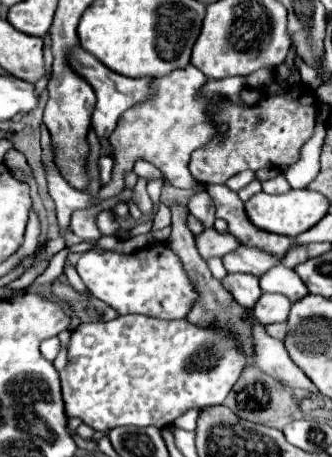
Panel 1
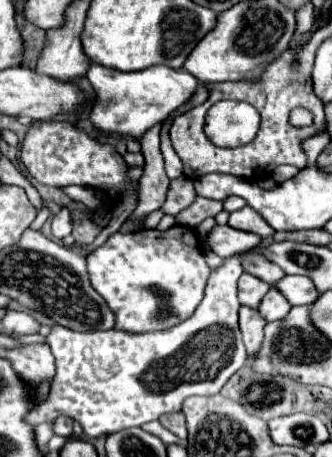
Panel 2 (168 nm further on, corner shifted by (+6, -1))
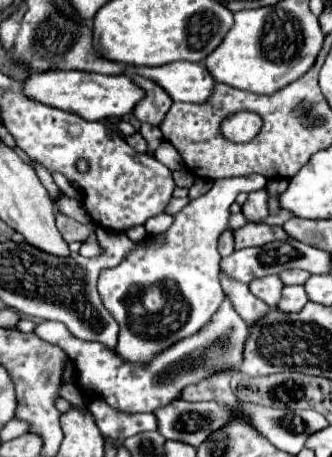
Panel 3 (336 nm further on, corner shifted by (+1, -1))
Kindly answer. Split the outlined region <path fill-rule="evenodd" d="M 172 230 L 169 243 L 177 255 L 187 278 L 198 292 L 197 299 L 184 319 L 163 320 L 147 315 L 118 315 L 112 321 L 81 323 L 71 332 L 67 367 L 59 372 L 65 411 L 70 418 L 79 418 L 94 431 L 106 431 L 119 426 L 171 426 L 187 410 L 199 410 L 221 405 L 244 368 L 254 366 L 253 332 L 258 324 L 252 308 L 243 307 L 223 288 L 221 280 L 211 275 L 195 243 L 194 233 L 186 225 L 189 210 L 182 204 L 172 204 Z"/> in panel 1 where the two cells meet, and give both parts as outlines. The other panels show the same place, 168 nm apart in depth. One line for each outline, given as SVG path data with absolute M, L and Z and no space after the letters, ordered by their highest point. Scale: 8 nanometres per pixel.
M172 204L170 206L172 213L172 230L170 232L169 243L173 253L177 255L179 262L183 266L183 270L187 274L187 278L191 280L198 292L197 299L190 309L190 313L186 315L186 320L193 323L203 330L215 330L216 332L223 332L232 340L235 340L236 348L239 348L242 356L244 356L244 368L254 366L253 362L253 332L254 326L258 324L253 315L252 308L243 307L232 298L231 293L223 288L221 280L215 279L211 275L208 263L204 261L199 253L195 243L194 233L191 233L186 225L186 217L189 210L182 204Z
M128 314L118 315L112 321L107 322L82 322L71 332L66 351L68 351L67 367L59 372L65 411L68 417L79 418L82 423L99 432L109 432L110 429L118 428L119 426L135 426L136 428L153 426L161 430L163 427L171 426L177 417L180 417L189 409L198 408L201 410L207 407L214 407L214 405L221 405L227 395L229 395L229 392L231 392L233 385L239 380L241 372L244 371L244 356L239 352L239 348L236 348L235 340L232 340L232 337L215 330L203 330L203 328L187 321L186 318L163 320L151 318L147 315Z

